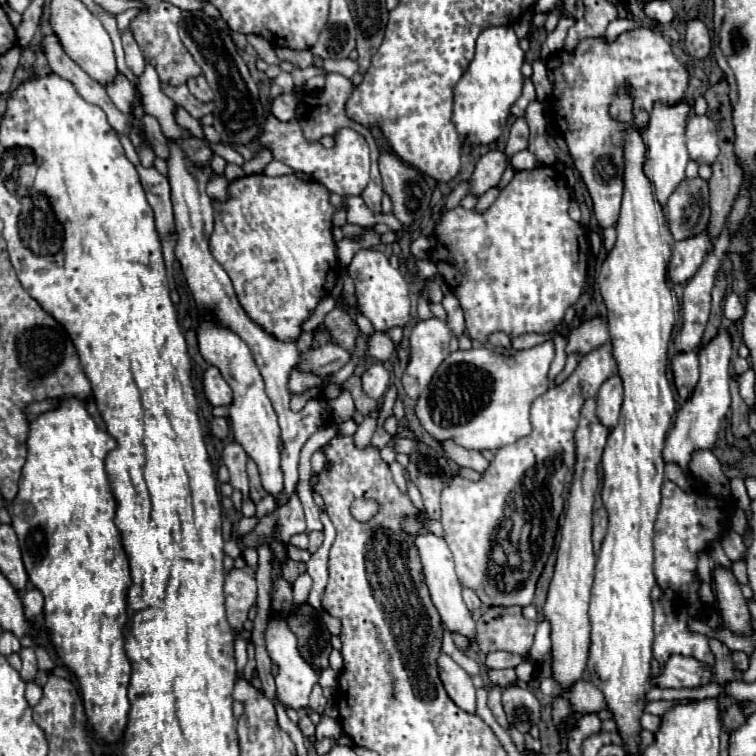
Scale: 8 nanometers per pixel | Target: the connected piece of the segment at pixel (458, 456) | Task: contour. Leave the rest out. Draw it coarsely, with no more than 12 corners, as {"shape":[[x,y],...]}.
{"shape":[[453,440],[439,442],[453,462],[483,472],[489,464],[477,450]]}

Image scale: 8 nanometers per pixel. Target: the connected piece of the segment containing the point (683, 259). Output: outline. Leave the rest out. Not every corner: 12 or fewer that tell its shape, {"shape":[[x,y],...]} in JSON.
{"shape":[[707,230],[675,242],[669,264],[673,284],[687,282],[703,264]]}

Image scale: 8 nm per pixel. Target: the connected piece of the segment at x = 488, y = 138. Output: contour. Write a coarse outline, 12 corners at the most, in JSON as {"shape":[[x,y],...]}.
{"shape":[[511,26],[477,38],[453,90],[463,144],[491,144],[521,96],[525,52]]}

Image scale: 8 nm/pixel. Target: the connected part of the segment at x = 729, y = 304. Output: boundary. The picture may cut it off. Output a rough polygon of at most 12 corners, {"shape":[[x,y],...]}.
{"shape":[[735,292],[725,296],[725,316],[739,320],[743,316],[741,302]]}

